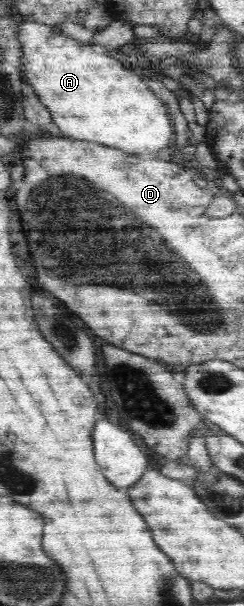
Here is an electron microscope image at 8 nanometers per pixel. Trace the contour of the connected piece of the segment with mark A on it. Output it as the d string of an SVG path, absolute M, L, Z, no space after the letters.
M22 23L20 25L20 46L21 46L21 59L20 63L24 63L24 78L28 80L28 85L32 86L34 92L36 92L36 97L40 98L40 102L48 108L50 115L52 116L54 125L57 125L60 129L61 135L66 136L67 138L74 138L77 140L82 140L85 142L96 142L108 147L114 147L116 149L122 150L128 155L139 155L139 156L150 156L153 153L159 151L159 149L166 149L172 141L172 135L175 135L175 131L172 130L172 123L168 120L168 107L165 103L162 103L154 92L148 90L146 82L142 81L136 73L124 69L124 66L120 63L115 54L104 54L94 53L94 47L92 45L82 45L66 35L52 35L52 26L54 25L42 25L42 23Z

